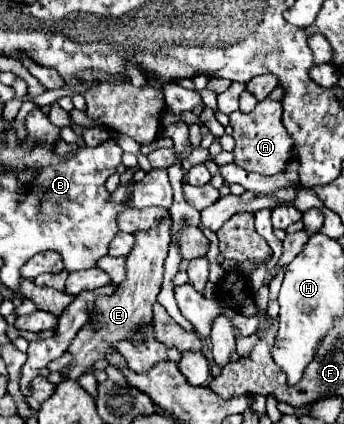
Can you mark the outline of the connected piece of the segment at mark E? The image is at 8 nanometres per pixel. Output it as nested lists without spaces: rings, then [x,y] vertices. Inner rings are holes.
[[[163,217],[151,229],[135,233],[135,245],[125,261],[127,277],[117,285],[117,289],[111,295],[97,297],[95,301],[97,317],[91,323],[87,323],[67,347],[67,351],[73,355],[69,367],[61,371],[67,379],[79,379],[79,375],[89,371],[95,365],[95,361],[105,359],[107,353],[113,353],[115,343],[121,341],[121,337],[131,337],[133,341],[143,339],[141,325],[151,323],[151,309],[161,291],[163,263],[169,253],[169,243],[171,243],[171,217]]]

